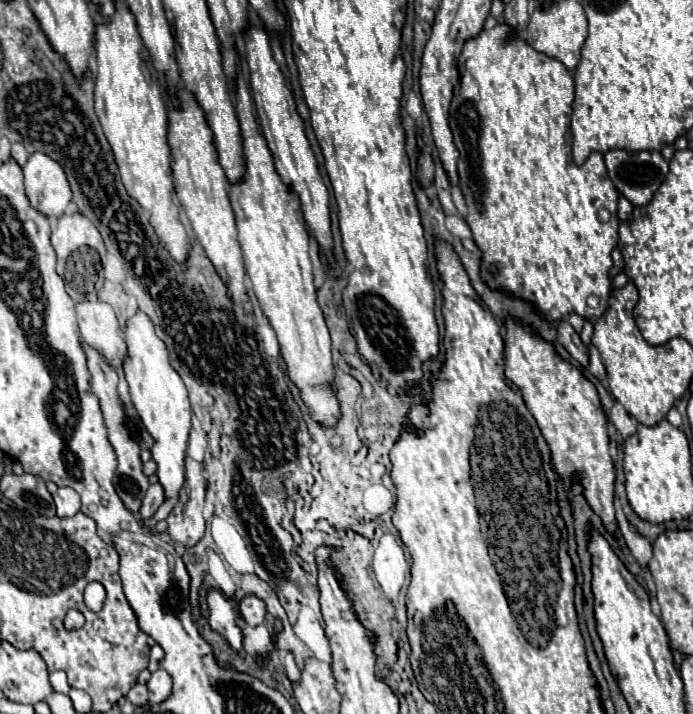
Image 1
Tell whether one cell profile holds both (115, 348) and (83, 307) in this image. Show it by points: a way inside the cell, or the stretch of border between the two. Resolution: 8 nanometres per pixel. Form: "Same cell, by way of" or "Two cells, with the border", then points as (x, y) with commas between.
Same cell, by way of (91, 332)

